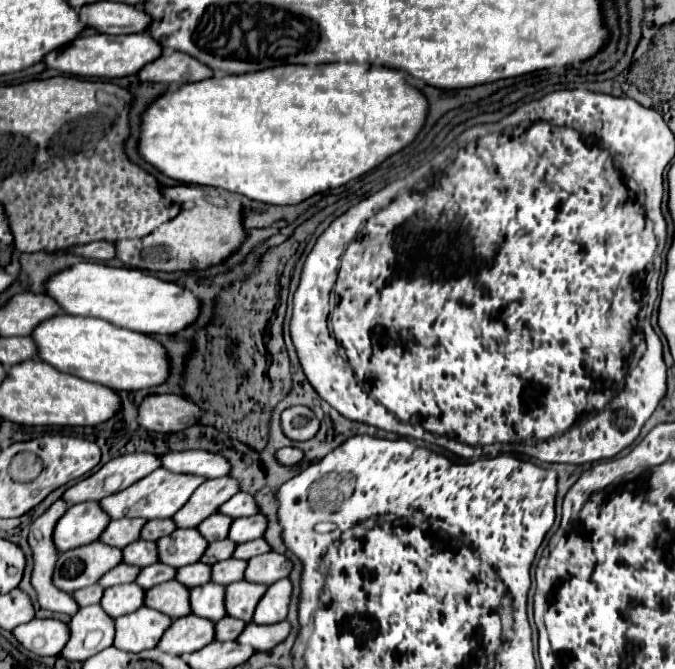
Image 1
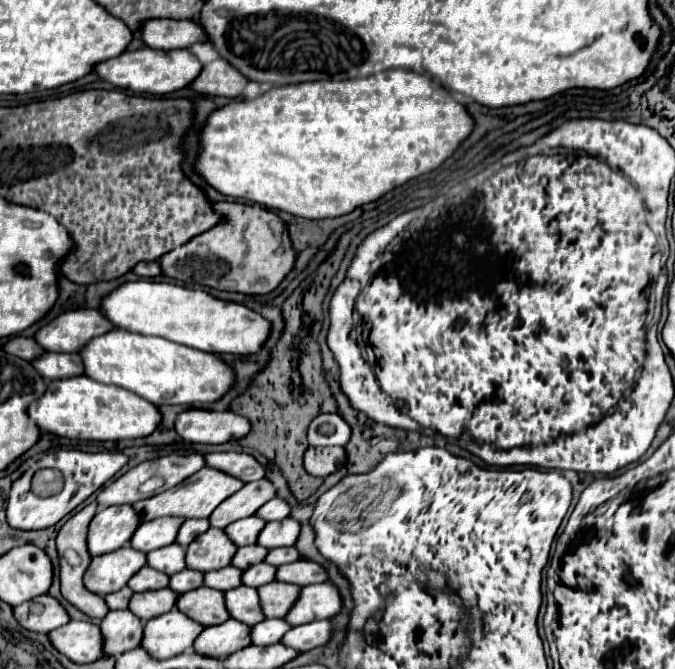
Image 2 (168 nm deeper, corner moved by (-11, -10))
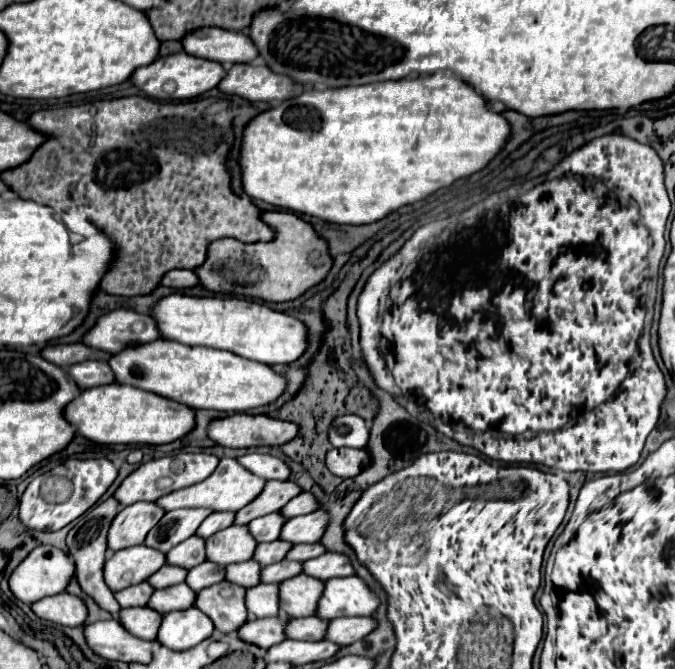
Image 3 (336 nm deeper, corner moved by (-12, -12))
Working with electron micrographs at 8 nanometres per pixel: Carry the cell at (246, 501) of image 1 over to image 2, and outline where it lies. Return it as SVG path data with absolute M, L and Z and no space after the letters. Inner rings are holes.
M273 498L269 502L265 502L257 512L255 512L257 518L265 520L265 522L271 522L271 520L283 520L289 516L289 506L281 500L281 498Z

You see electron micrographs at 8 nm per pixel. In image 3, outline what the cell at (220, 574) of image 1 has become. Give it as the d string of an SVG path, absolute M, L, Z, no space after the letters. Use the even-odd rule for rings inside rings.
M280 560L276 564L270 564L264 568L262 582L284 582L288 578L294 578L302 572L304 562L294 562L294 560Z

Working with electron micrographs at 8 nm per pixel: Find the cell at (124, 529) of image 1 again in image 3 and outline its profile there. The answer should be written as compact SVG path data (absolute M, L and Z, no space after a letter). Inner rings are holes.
M180 508L180 510L170 510L166 516L152 528L150 536L146 538L144 544L150 548L156 548L160 552L168 552L186 538L196 534L196 528L212 514L214 510L210 508Z

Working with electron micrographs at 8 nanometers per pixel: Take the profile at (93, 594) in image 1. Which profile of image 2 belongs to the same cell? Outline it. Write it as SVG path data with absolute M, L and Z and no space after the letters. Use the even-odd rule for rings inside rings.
M125 586L125 588L121 588L119 592L111 592L111 594L103 596L103 600L105 600L105 604L109 606L109 610L125 610L131 594L133 594L133 592Z

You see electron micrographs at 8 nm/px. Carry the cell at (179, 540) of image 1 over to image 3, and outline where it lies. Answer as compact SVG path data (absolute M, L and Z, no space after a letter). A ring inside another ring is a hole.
M232 526L216 532L206 540L206 554L210 562L228 566L234 562L246 562L254 556L258 542L250 534L248 526Z

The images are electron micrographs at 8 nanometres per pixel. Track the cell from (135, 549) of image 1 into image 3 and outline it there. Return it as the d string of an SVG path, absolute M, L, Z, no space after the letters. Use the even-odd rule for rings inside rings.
M192 536L192 538L184 540L182 544L174 546L174 548L166 554L166 562L190 570L190 568L206 562L206 548L204 548L204 544L206 544L204 538Z

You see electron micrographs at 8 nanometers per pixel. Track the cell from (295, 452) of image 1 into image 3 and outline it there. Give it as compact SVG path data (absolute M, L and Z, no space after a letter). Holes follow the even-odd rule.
M332 448L326 456L328 468L340 476L340 478L352 478L362 472L370 464L368 450L356 450L356 448Z

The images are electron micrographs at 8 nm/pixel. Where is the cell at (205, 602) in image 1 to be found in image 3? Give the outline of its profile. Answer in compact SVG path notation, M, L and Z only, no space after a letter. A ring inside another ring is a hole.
M258 584L246 592L248 612L254 618L268 618L278 614L280 584Z

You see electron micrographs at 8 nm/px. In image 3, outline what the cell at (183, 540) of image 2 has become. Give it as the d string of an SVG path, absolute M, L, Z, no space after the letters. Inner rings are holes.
M214 512L212 516L208 516L208 520L204 520L204 524L198 528L198 536L202 538L210 538L212 534L228 528L234 524L234 512Z

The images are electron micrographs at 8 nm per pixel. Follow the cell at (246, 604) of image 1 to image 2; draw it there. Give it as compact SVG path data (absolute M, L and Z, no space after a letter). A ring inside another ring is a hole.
M269 582L257 588L261 612L265 618L283 618L293 606L295 596L299 596L299 586L291 586L285 582Z

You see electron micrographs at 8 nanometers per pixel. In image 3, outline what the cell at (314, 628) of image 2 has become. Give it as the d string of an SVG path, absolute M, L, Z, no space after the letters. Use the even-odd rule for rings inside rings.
M356 616L356 618L334 618L330 620L326 640L332 640L336 644L354 644L356 640L362 640L370 632L378 628L378 620L372 616Z

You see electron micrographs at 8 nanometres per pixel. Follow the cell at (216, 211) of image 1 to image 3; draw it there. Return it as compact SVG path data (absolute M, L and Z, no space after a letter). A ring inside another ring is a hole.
M264 212L262 218L274 226L276 240L244 244L236 238L222 238L212 242L208 248L208 260L194 270L204 288L226 296L288 302L300 298L328 276L334 258L330 256L328 242L318 236L312 224L292 212Z

